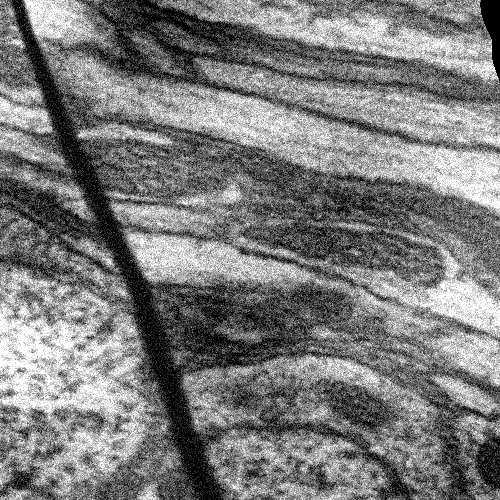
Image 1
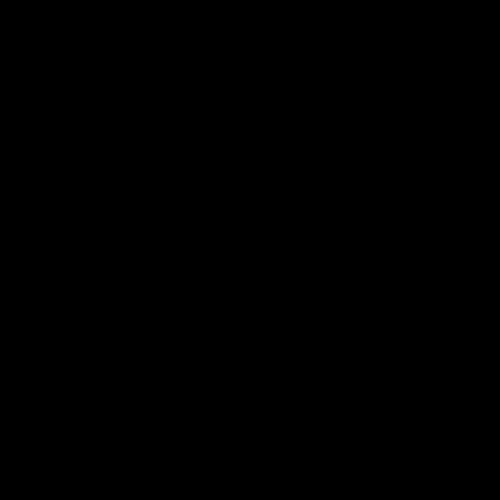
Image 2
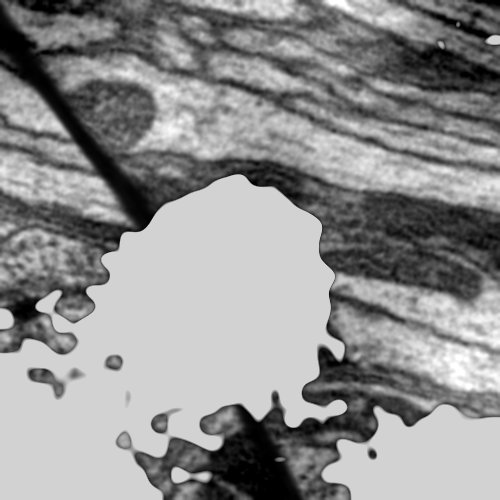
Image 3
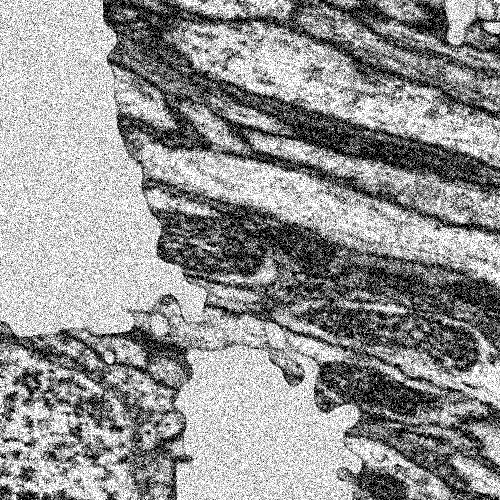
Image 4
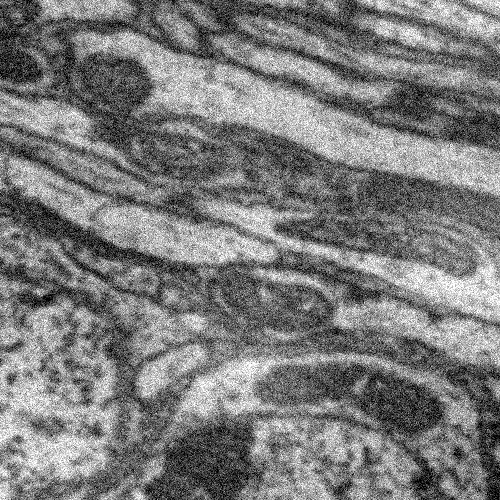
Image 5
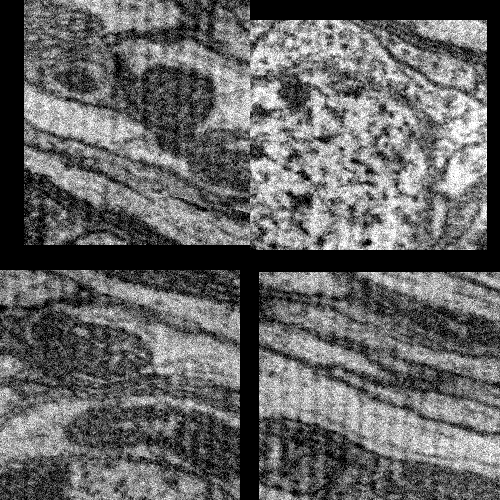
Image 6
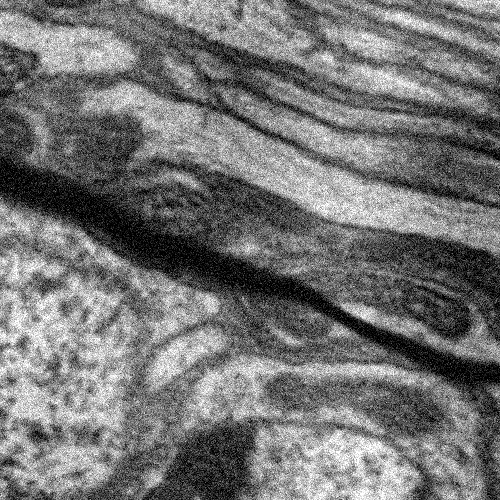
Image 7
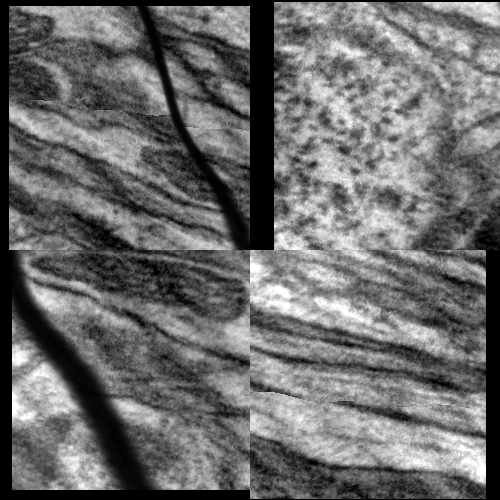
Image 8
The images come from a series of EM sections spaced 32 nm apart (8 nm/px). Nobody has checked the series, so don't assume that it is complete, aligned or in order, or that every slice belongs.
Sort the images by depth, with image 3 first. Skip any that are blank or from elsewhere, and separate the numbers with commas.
3, 6, 5, 7, 8, 1, 4

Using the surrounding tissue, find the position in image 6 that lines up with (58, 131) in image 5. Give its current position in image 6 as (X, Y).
(121, 144)

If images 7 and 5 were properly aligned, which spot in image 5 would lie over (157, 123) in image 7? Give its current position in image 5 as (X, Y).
(161, 74)

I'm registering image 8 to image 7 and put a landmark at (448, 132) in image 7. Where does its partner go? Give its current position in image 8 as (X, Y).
(403, 367)

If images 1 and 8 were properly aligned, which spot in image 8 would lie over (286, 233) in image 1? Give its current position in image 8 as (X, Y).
(82, 265)

